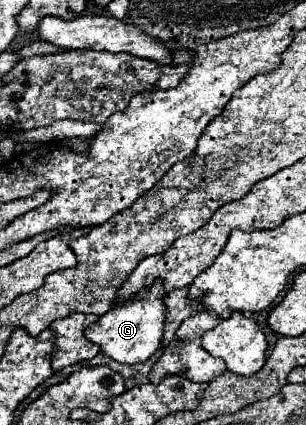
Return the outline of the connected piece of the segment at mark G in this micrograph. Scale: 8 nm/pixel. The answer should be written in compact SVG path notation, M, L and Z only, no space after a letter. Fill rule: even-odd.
M152 285L150 291L144 291L140 295L136 295L130 303L118 305L114 309L110 309L110 313L104 313L96 323L92 323L86 331L84 337L98 345L100 351L118 361L118 363L126 363L126 365L136 365L146 361L148 357L152 357L162 341L162 321L164 321L164 287L162 285Z

